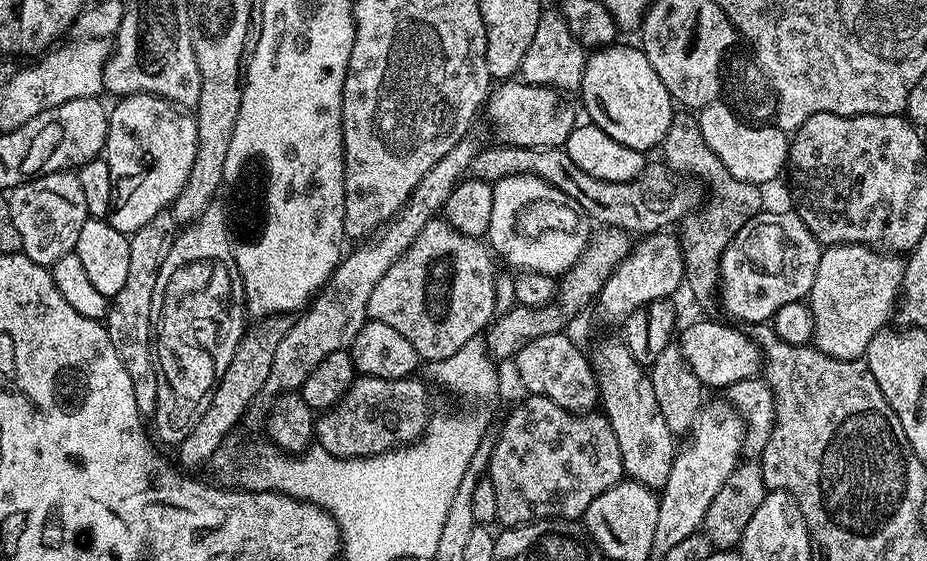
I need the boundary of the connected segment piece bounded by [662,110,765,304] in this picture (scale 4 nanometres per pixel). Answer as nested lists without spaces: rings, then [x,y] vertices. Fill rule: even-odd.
[[[680,110],[673,115],[670,130],[666,130],[666,138],[662,145],[663,163],[673,172],[695,178],[705,189],[712,191],[712,197],[705,199],[701,207],[684,217],[678,232],[680,249],[684,255],[684,284],[692,291],[692,296],[700,304],[708,304],[717,299],[720,286],[720,259],[730,246],[734,234],[750,222],[765,207],[764,196],[757,185],[742,182],[734,178],[722,166],[718,154],[706,146],[706,138],[702,138],[702,130],[695,115]]]

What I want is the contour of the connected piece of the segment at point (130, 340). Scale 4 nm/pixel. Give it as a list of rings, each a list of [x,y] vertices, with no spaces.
[[[171,211],[159,212],[146,222],[137,232],[128,236],[130,242],[130,271],[126,274],[126,282],[122,285],[122,290],[111,301],[106,317],[106,327],[110,342],[114,345],[114,350],[118,358],[122,358],[122,366],[126,366],[126,374],[130,374],[130,383],[134,385],[134,402],[144,418],[152,418],[156,415],[158,406],[158,378],[154,367],[154,286],[158,282],[158,270],[162,262],[166,262],[166,254],[170,254],[170,246],[176,240],[178,225],[174,222]]]

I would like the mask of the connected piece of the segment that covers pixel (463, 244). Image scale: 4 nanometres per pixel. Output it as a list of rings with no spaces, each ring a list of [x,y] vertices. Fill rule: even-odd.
[[[433,218],[422,226],[422,234],[414,238],[410,247],[401,254],[398,262],[378,278],[370,293],[368,319],[386,322],[410,341],[410,346],[420,355],[421,361],[435,362],[450,358],[466,342],[477,339],[492,323],[498,312],[496,278],[498,269],[492,265],[493,253],[483,239],[467,236],[454,230],[443,218]]]

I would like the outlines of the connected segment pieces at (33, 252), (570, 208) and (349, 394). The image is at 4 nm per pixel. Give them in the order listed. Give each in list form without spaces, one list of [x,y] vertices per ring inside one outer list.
[[[72,170],[35,176],[33,180],[19,184],[17,188],[11,189],[8,205],[10,206],[10,218],[14,218],[14,226],[18,229],[18,238],[22,238],[20,252],[30,257],[35,264],[45,266],[58,262],[58,258],[76,250],[78,233],[82,230],[84,223],[90,219],[86,210],[86,197],[82,194],[82,186],[78,186],[76,172]]]
[[[518,174],[492,184],[492,201],[494,207],[490,210],[490,226],[486,240],[499,259],[501,256],[510,267],[520,272],[537,272],[553,278],[560,278],[571,272],[574,262],[580,260],[590,239],[590,221],[578,206],[578,202],[574,202],[574,198],[566,198],[562,190],[550,186],[542,178]]]
[[[357,375],[342,399],[316,416],[315,443],[338,458],[381,456],[397,446],[419,440],[428,427],[429,385],[423,379],[391,380]]]

